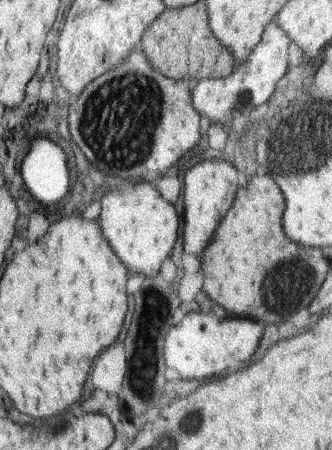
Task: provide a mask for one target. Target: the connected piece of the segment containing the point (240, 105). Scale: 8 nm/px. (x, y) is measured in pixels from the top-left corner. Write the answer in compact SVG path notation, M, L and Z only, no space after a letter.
M273 19L262 34L261 40L252 48L250 55L228 77L206 77L193 84L192 105L198 113L206 115L211 123L219 123L230 135L233 146L250 134L253 120L251 113L262 103L267 103L276 89L276 83L288 70L288 47L291 39Z

